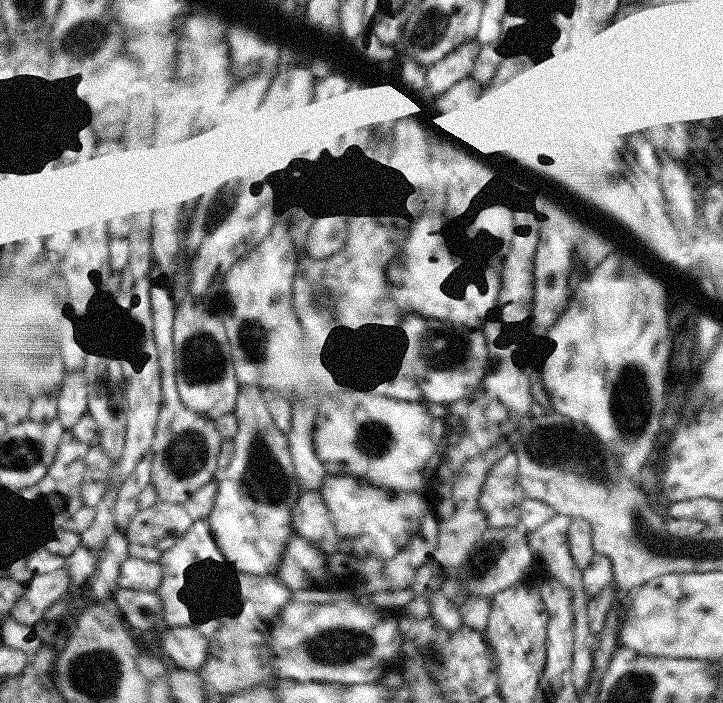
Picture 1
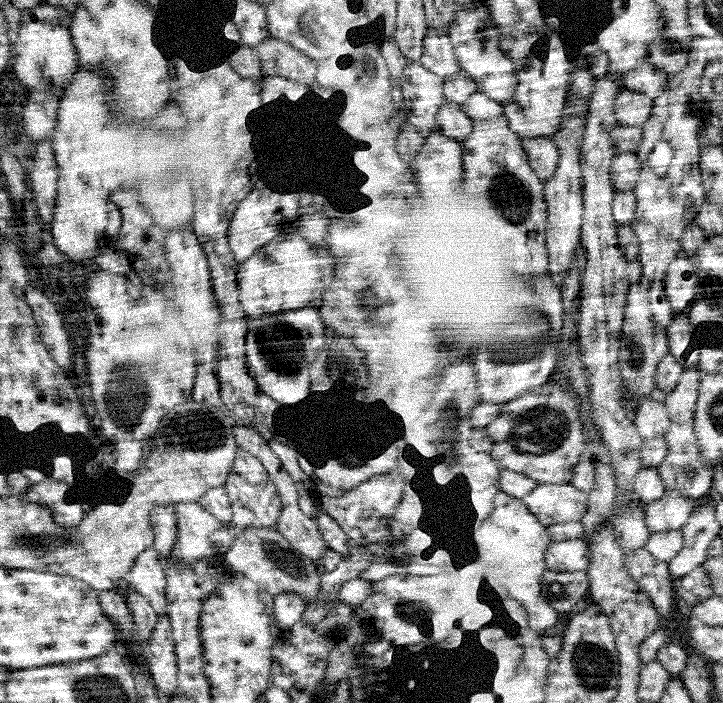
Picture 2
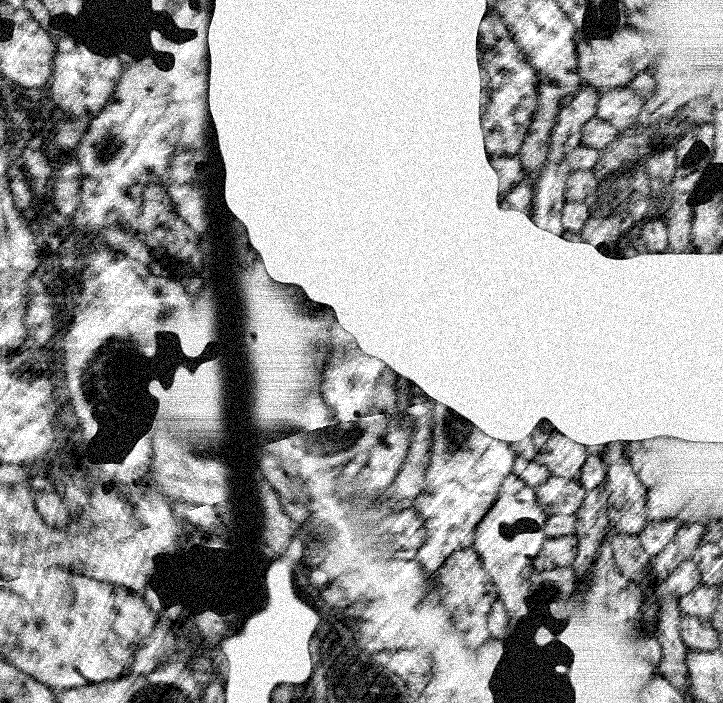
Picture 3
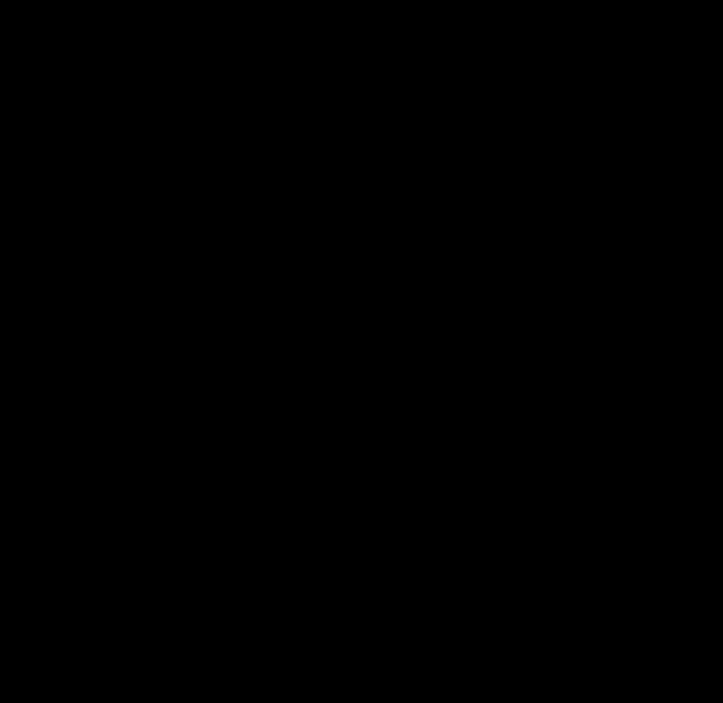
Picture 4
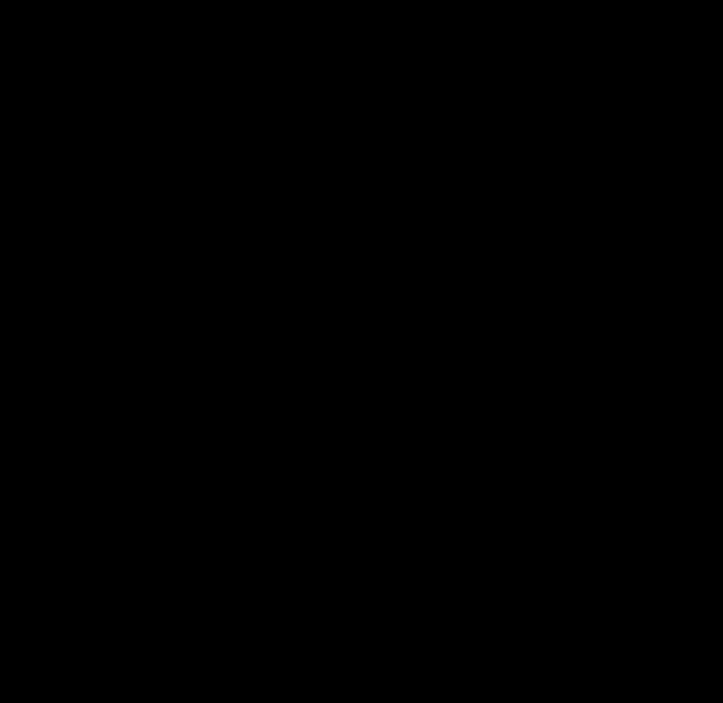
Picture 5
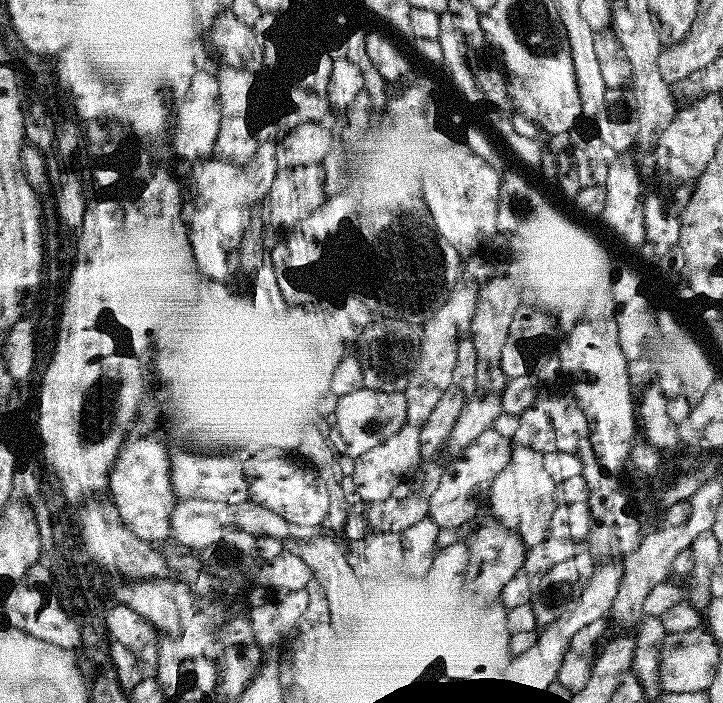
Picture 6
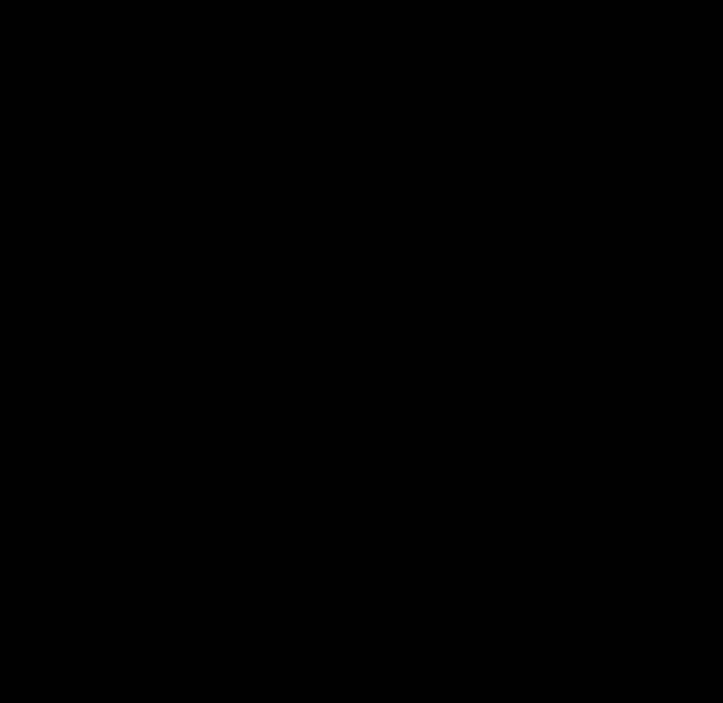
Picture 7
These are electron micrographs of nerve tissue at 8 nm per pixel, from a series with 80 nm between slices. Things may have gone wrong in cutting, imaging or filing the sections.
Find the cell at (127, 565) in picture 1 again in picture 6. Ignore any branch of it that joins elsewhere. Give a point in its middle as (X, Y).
(545, 556)

